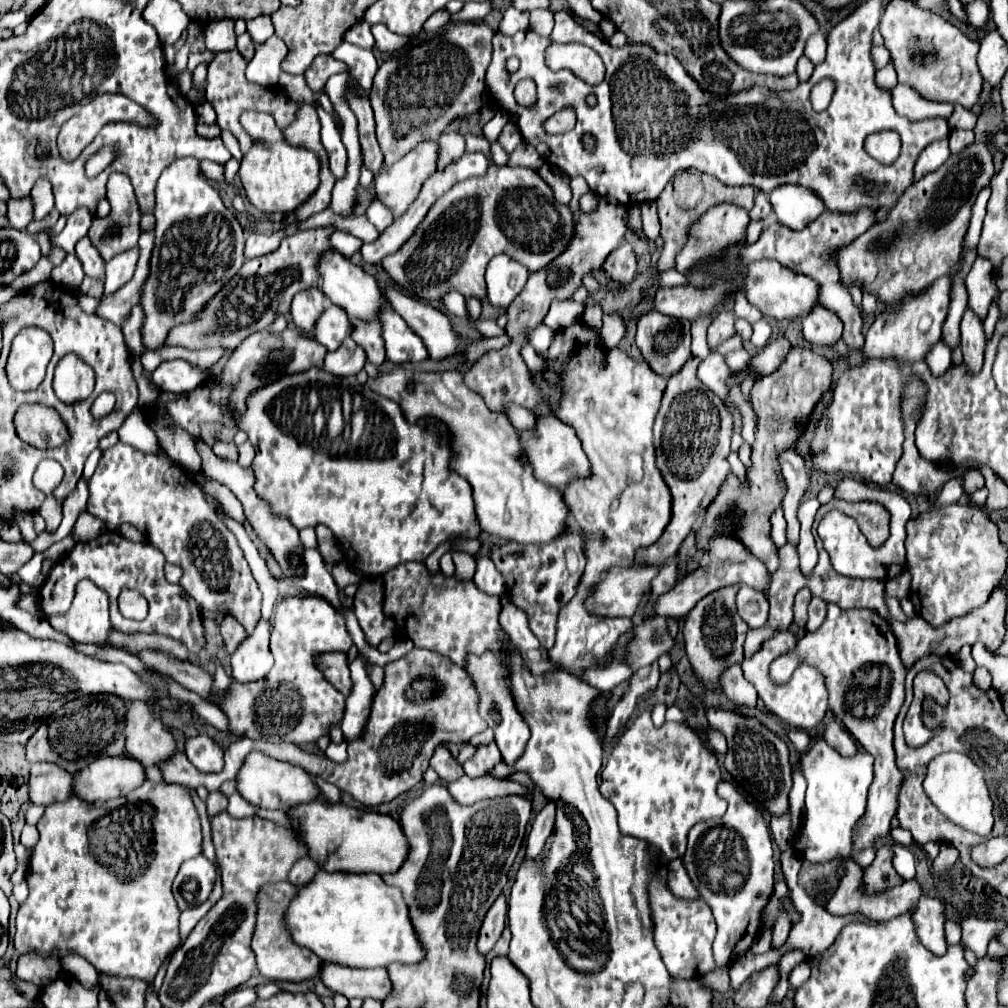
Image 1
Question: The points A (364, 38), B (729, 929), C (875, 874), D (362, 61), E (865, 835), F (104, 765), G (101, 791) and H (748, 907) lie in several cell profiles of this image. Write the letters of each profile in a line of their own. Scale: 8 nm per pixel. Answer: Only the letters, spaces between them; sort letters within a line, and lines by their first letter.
A
B H
C
D
E
F G

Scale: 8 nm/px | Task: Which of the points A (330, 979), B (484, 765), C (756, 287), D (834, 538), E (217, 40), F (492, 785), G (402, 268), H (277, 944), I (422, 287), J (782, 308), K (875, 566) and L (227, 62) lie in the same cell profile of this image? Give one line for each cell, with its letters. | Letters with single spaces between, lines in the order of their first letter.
A
B
C J
D K
E
F
G I
H
L

